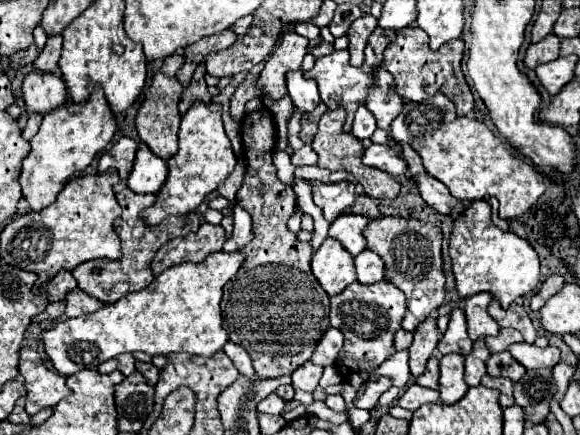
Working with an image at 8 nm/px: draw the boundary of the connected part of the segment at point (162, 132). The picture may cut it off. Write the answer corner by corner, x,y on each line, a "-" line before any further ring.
157,72
153,76
149,90
145,92
145,100
137,112
135,126
139,132
139,140
145,142
151,148
151,152
163,160
169,160
177,152
177,132
179,132
179,122
181,122
181,116
177,112
177,104
179,104
181,92
183,92
183,86
179,84
179,80
175,76
167,76
163,72

